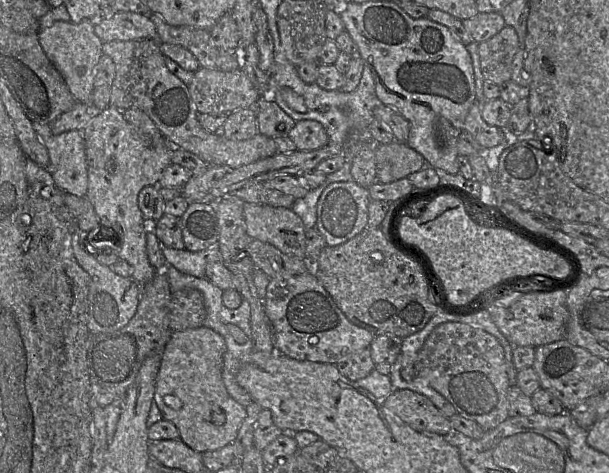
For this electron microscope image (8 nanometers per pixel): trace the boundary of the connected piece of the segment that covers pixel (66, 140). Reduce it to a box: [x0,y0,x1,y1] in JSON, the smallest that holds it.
[33,121,88,196]

